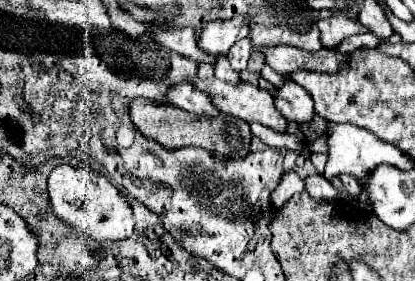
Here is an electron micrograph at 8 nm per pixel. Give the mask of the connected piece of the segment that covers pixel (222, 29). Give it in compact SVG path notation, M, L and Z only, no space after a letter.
M238 17L238 19L230 19L230 21L216 21L216 23L208 23L196 45L202 53L206 55L212 55L212 57L220 57L220 55L226 55L228 49L244 39L248 35L248 21L244 17Z

